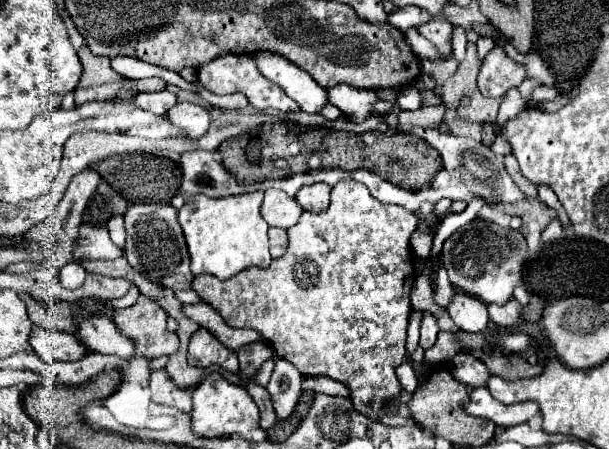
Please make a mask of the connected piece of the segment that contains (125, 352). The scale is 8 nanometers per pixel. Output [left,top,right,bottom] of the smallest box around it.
[77,317,139,359]

